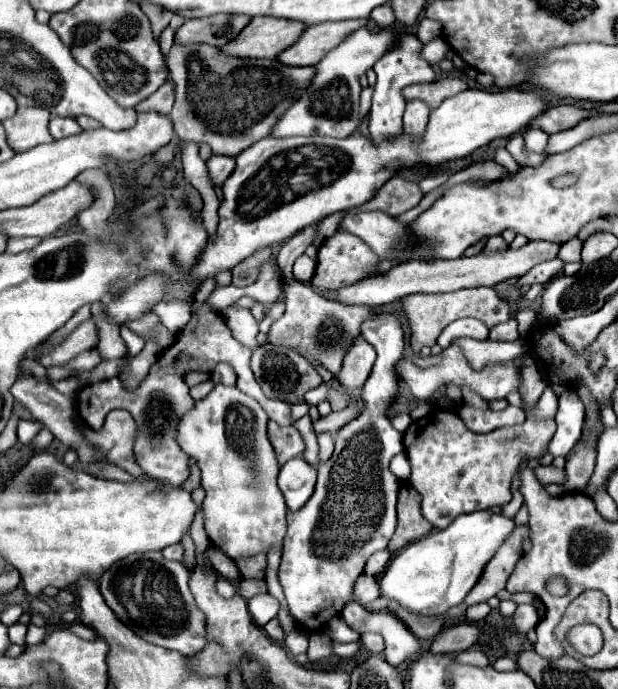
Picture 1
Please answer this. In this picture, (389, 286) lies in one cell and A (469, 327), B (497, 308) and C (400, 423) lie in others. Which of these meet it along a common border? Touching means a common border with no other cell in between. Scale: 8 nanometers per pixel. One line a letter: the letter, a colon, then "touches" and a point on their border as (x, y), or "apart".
A: apart
B: touches (446, 292)
C: apart

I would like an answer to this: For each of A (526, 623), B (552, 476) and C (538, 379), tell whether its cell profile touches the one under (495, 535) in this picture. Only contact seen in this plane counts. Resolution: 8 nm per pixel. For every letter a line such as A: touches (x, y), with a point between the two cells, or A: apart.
A: apart
B: apart
C: touches (458, 516)

